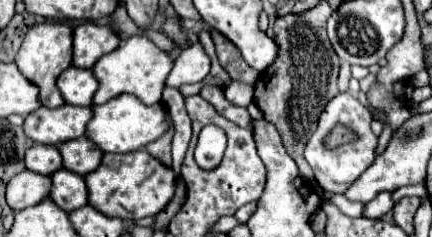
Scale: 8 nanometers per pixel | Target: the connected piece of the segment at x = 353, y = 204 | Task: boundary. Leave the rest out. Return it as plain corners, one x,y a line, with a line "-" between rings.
332,196
332,202
334,202
334,204
336,204
344,214
348,214
348,216
352,216
352,218
362,216
362,214
364,214
364,208
366,208
364,202
348,200
346,196

